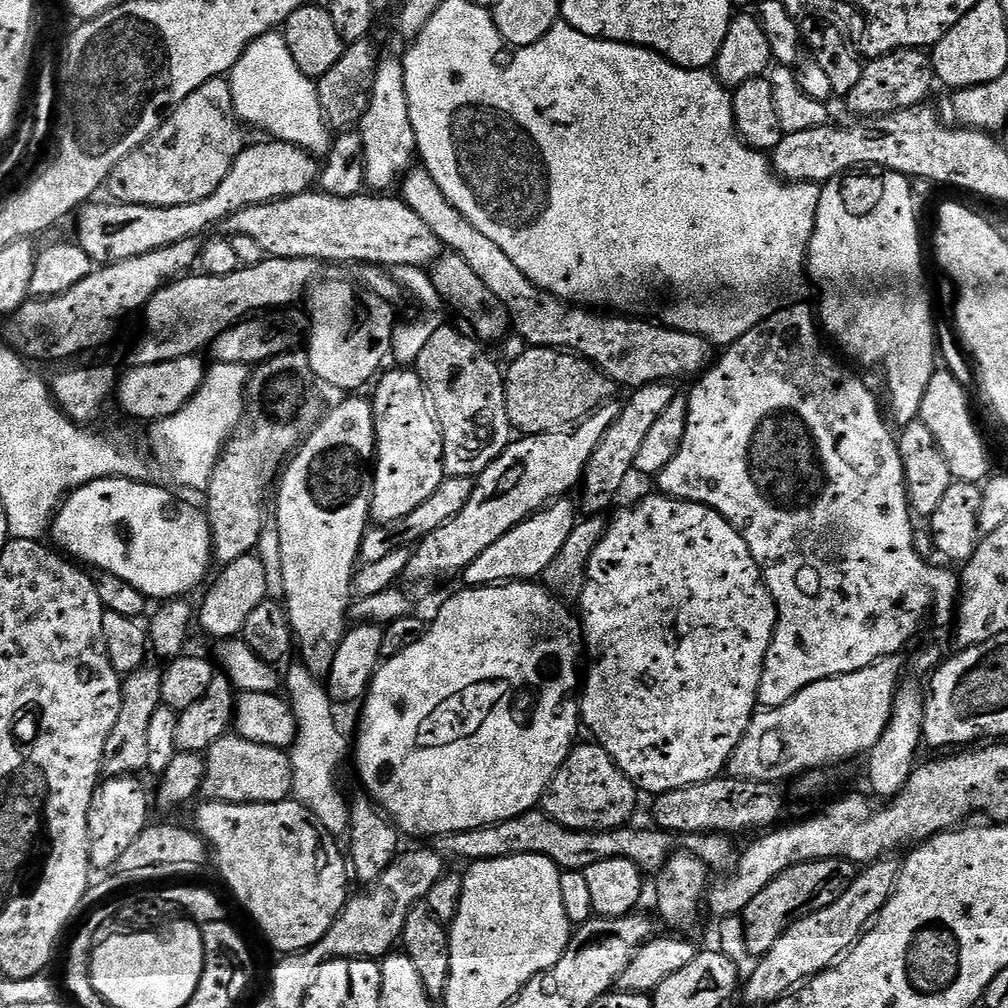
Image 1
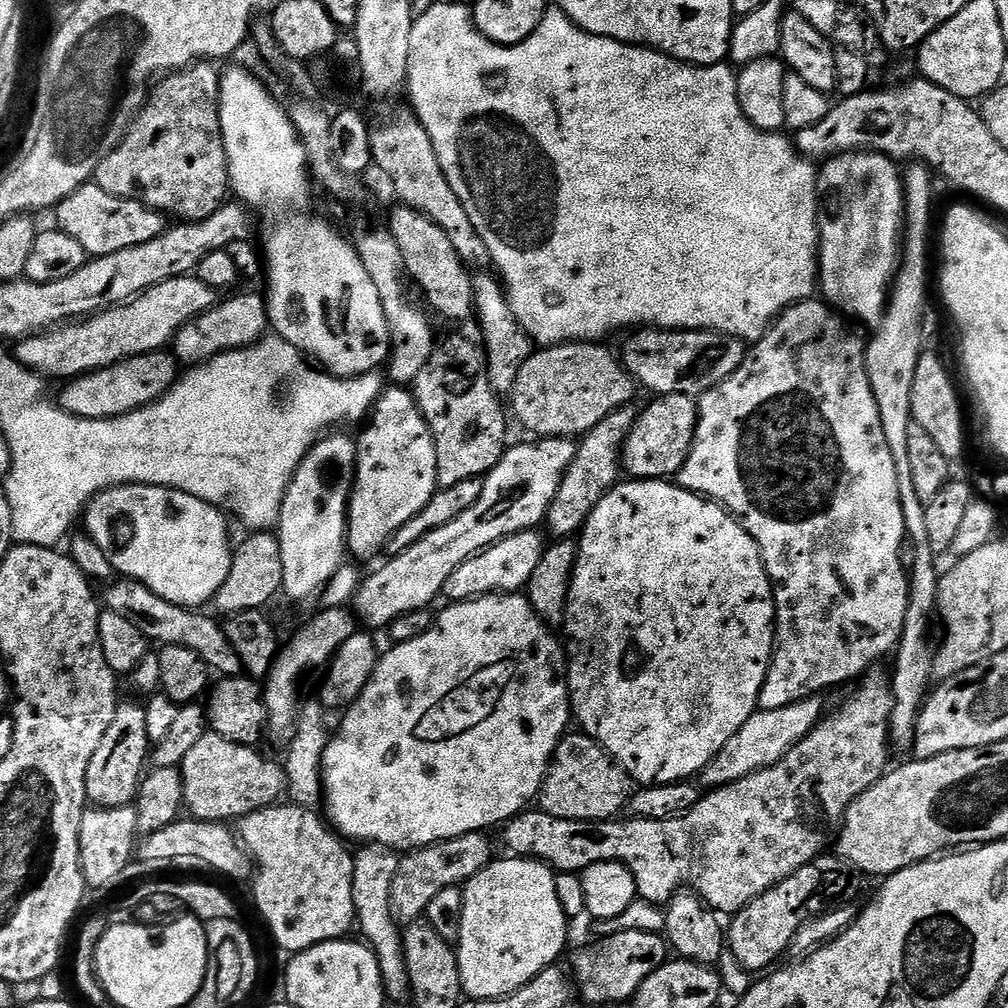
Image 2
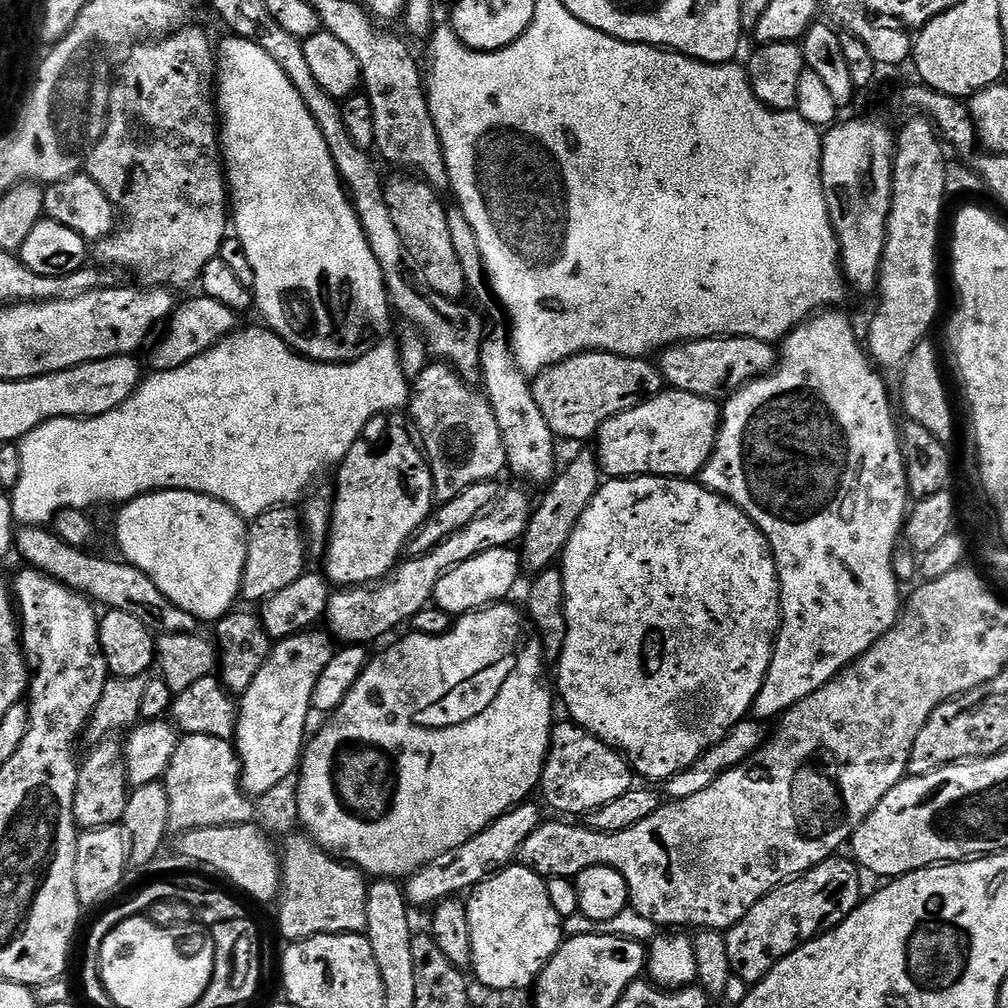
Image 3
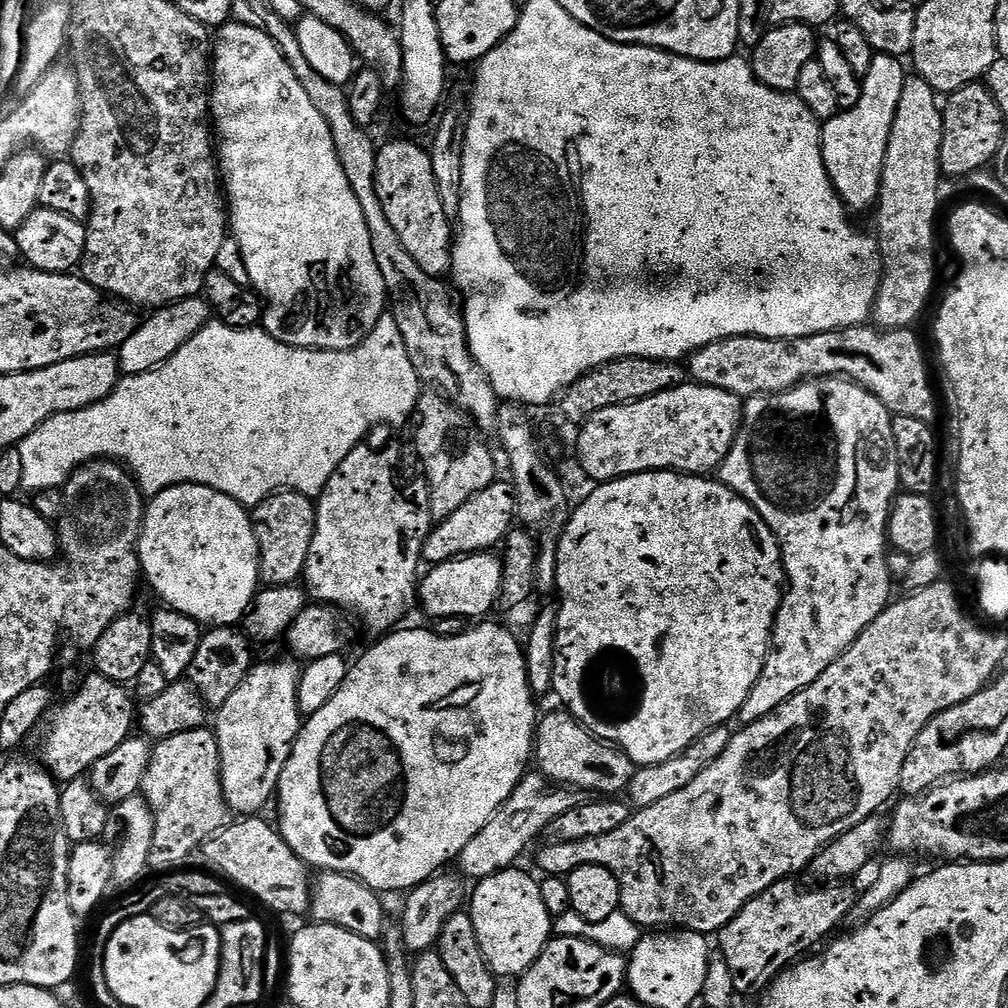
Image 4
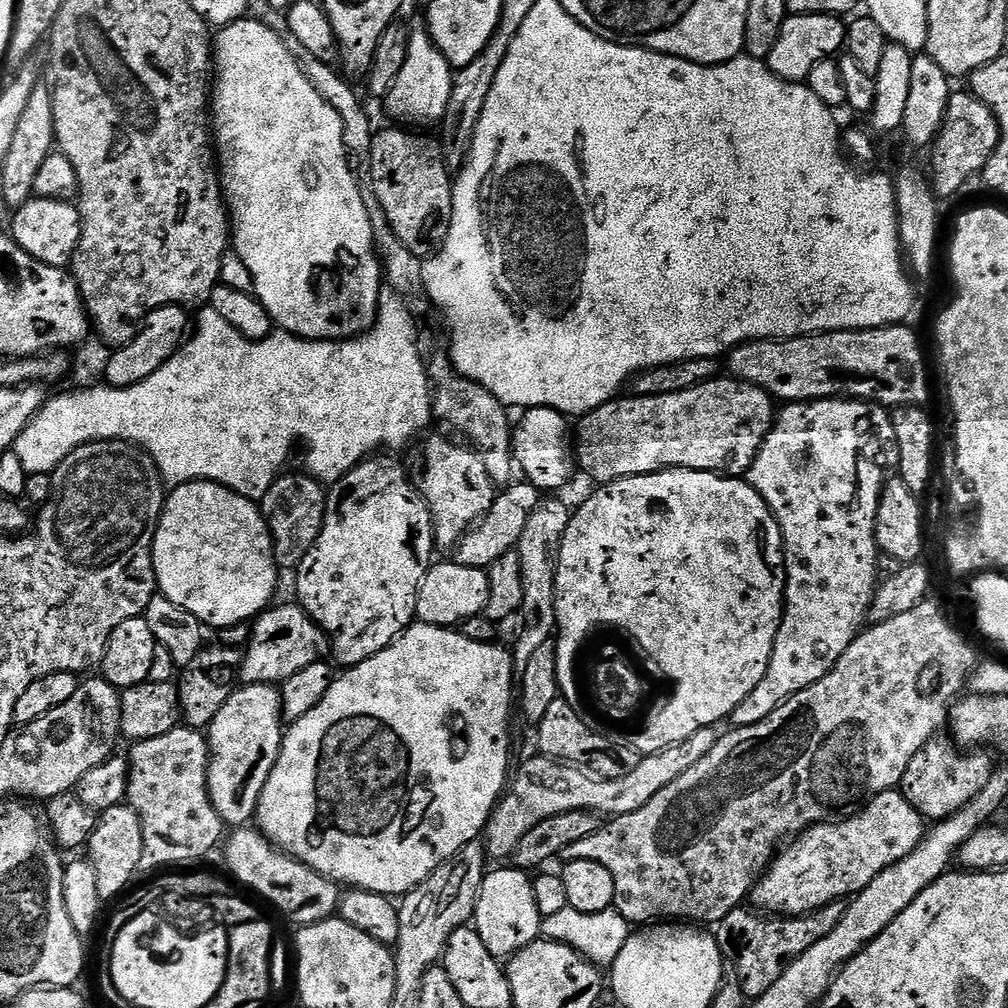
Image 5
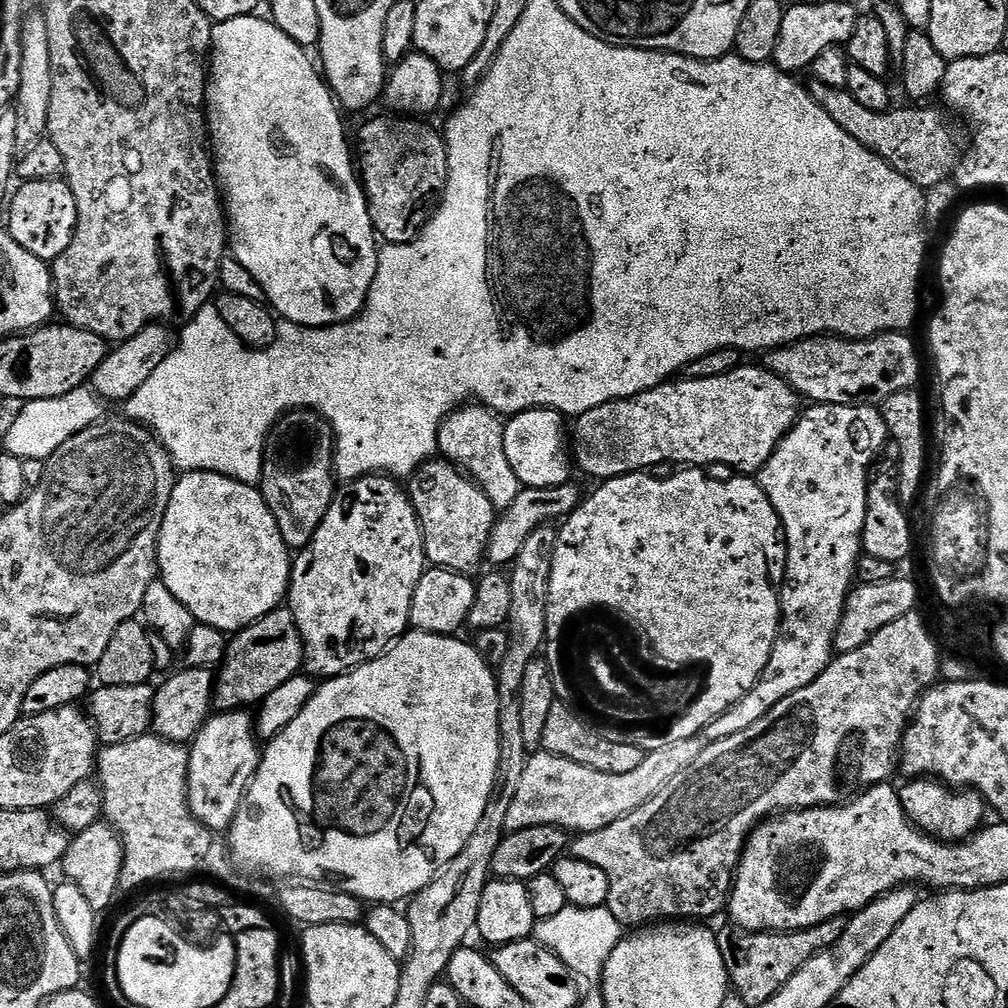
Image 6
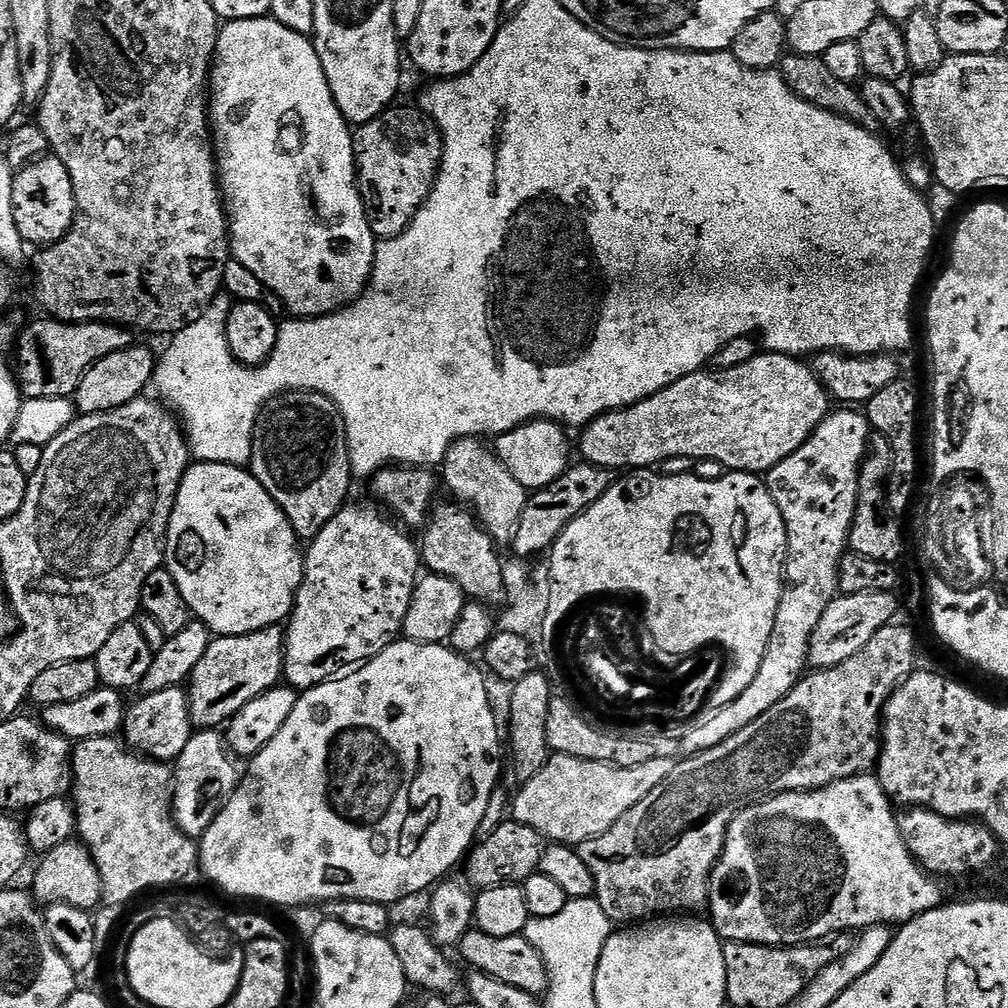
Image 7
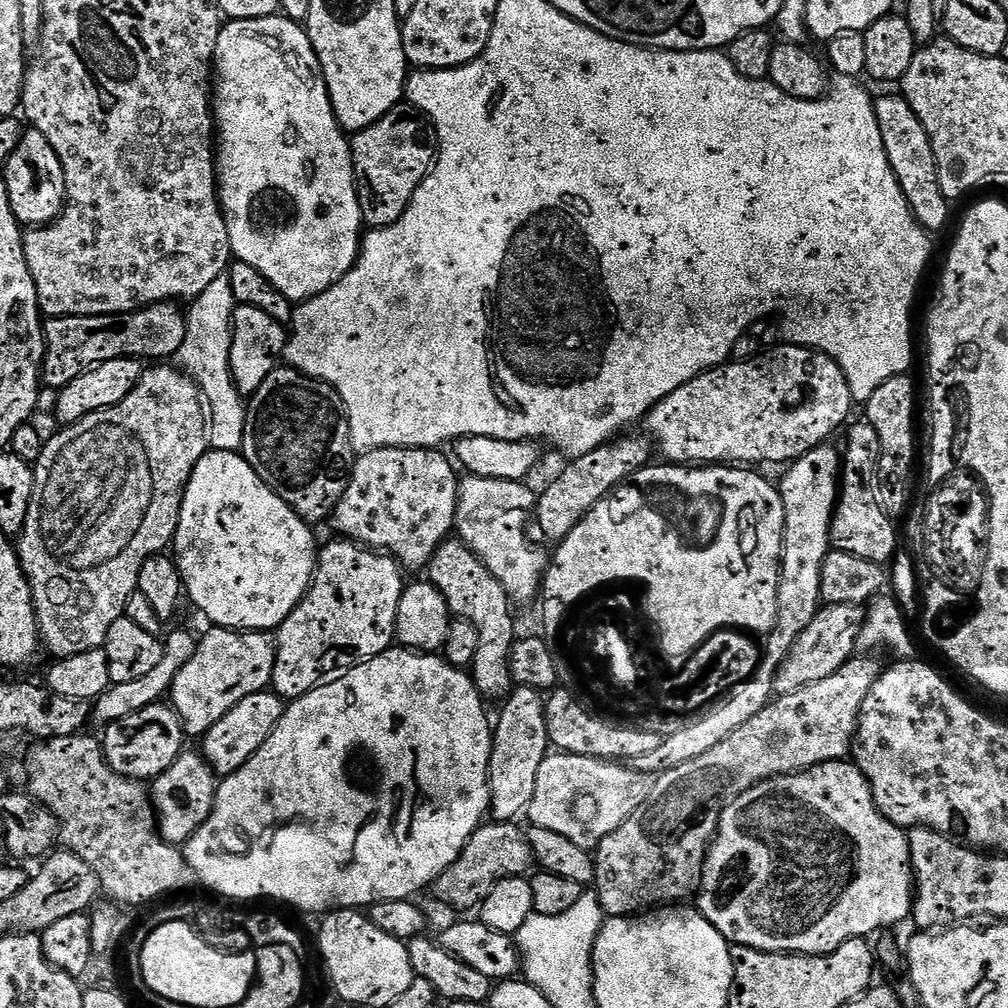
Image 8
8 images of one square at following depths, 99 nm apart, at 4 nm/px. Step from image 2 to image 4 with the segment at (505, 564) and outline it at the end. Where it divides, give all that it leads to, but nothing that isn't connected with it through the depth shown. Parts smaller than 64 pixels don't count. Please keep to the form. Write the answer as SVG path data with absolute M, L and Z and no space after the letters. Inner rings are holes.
M491 551L476 552L473 556L458 556L429 567L418 584L418 604L433 621L442 618L484 618L500 600L502 560Z

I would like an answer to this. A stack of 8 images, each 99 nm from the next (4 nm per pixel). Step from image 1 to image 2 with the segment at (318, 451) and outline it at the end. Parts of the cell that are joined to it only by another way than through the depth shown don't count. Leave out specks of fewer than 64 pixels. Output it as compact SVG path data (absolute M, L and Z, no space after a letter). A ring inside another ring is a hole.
M328 434L302 458L284 495L278 517L282 550L283 595L292 600L312 600L321 595L346 560L348 500L356 484L356 440Z

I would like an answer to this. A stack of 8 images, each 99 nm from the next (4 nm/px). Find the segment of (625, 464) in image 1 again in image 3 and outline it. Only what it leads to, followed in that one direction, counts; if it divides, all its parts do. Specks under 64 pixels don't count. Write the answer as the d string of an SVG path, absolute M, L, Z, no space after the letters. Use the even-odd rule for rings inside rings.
M592 450L578 453L565 468L563 465L557 471L556 479L547 485L545 492L548 493L541 498L540 504L538 500L524 535L518 541L520 563L525 573L545 572L563 557L566 542L570 542L570 534L574 534L574 526L578 526L578 518L582 518L586 506L590 506L601 483L600 461Z

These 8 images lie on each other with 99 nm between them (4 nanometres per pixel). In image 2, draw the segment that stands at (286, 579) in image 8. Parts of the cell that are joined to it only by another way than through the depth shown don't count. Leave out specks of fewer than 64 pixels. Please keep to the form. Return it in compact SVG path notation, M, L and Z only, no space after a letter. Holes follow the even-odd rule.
M120 484L116 488L107 488L105 492L99 492L97 496L89 502L88 507L82 513L82 524L86 527L86 534L94 542L98 542L98 547L102 549L102 554L106 554L106 558L116 568L117 573L121 577L131 578L140 584L145 584L150 590L154 590L154 594L158 594L162 598L166 598L166 602L174 602L183 608L199 609L200 604L215 601L218 590L222 586L222 582L226 582L226 578L230 574L230 566L232 565L232 553L234 544L228 541L228 524L225 513L221 509L216 508L213 504L202 502L202 498L194 498L185 492L179 492L173 488L159 488L153 484Z

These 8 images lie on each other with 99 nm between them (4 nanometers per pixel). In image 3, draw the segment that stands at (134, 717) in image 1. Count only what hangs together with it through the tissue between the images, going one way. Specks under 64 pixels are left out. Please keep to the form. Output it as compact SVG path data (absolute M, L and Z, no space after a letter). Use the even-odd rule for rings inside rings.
M105 738L95 745L96 748L88 757L83 757L79 765L78 786L74 790L74 818L81 829L111 828L119 825L126 814L126 806L130 795L130 785L126 766L124 765L124 744L116 738Z

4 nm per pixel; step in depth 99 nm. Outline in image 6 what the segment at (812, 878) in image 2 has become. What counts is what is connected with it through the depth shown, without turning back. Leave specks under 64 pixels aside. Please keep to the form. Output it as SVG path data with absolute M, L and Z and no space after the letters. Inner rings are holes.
M837 918L797 932L745 932L735 926L719 929L716 941L718 950L722 950L729 985L749 1006L759 1006L779 991L808 959L834 946L842 937L844 925L845 921Z

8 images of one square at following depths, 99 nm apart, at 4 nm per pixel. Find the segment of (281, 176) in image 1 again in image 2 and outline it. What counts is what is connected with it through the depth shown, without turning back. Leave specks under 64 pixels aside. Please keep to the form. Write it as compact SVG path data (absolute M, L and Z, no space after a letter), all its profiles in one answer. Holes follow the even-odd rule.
M94 182L83 184L78 190L74 190L74 194L70 194L70 198L62 198L62 202L54 209L54 215L56 215L55 227L61 232L70 234L70 238L76 239L82 245L82 250L86 250L92 258L118 254L118 250L126 250L130 246L142 246L150 242L150 238L158 238L166 231L165 217L161 213L155 212L153 208L137 200L127 200L118 198L114 194L106 194L106 190L102 190L102 186Z

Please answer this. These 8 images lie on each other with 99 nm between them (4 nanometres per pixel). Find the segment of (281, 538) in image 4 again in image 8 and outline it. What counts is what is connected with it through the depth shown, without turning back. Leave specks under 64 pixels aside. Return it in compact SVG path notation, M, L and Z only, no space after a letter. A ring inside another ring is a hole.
M277 366L247 401L242 454L258 478L262 478L262 482L266 482L266 486L270 486L270 490L274 490L278 498L289 504L309 526L317 526L323 520L325 523L338 506L342 494L346 494L354 463L352 435L342 398L326 382L291 366Z

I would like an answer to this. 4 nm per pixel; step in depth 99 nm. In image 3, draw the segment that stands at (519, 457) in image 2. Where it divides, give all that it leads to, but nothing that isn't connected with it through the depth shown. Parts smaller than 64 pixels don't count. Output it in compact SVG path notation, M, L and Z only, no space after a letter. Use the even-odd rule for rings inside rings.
M505 487L492 503L492 507L473 518L465 528L450 534L450 538L434 546L434 550L397 563L383 580L333 591L328 599L328 609L324 611L327 631L341 645L372 646L375 640L380 640L387 632L394 631L403 620L404 623L410 622L419 611L433 603L432 595L442 574L486 550L515 545L524 535L534 511L533 501L528 501L527 494L523 492L525 489L520 488Z

